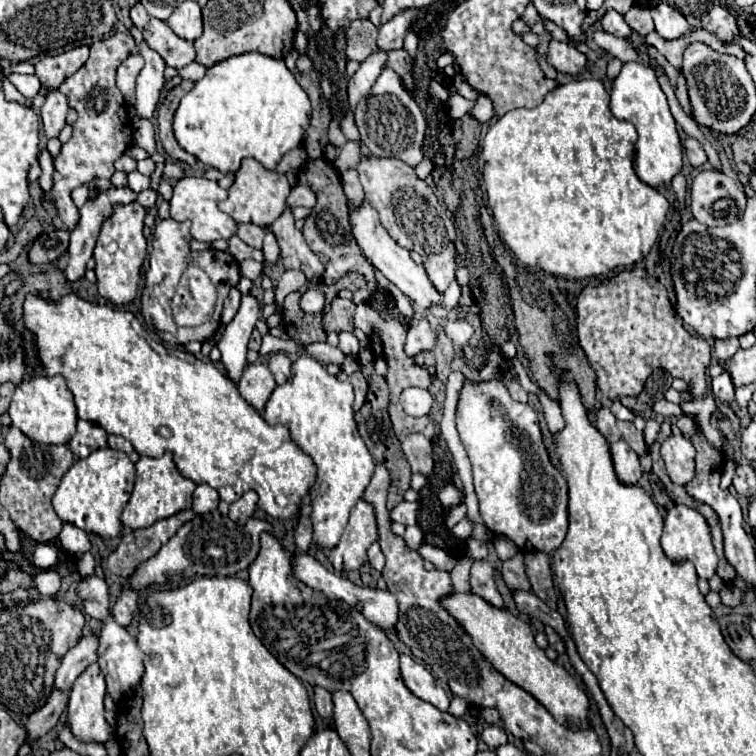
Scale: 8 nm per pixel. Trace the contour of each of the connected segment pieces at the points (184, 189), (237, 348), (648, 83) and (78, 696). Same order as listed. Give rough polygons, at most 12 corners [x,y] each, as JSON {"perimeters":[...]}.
{"perimeters":[[[183,177],[173,187],[171,219],[191,221],[191,237],[229,241],[237,223],[217,203],[215,181]],[[245,293],[217,349],[233,381],[247,365],[247,343],[261,303]],[[625,63],[611,113],[635,125],[635,173],[655,189],[681,173],[675,119],[655,71]],[[91,663],[73,683],[69,727],[81,741],[105,743],[105,677]]]}

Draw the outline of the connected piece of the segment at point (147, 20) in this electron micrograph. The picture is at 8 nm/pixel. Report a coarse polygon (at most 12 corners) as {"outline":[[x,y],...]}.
{"outline":[[141,3],[131,21],[167,67],[195,61],[195,45],[167,23],[149,17]]}

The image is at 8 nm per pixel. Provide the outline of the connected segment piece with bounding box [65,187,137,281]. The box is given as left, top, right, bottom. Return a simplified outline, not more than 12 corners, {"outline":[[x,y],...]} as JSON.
{"outline":[[111,187],[79,209],[71,231],[65,281],[85,277],[87,261],[111,215],[113,203],[131,203],[137,193]]}

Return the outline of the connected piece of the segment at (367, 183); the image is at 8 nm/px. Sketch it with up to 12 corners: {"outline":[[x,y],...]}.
{"outline":[[399,159],[357,167],[385,231],[445,291],[455,225]]}

